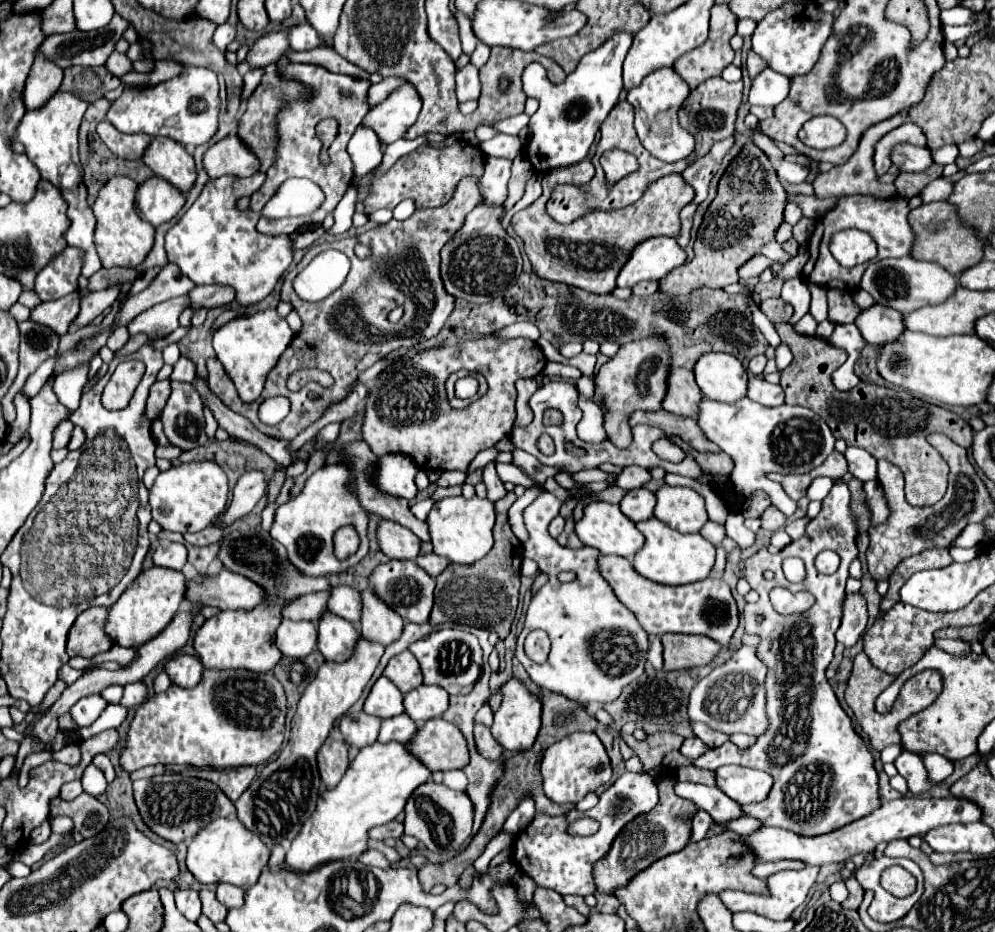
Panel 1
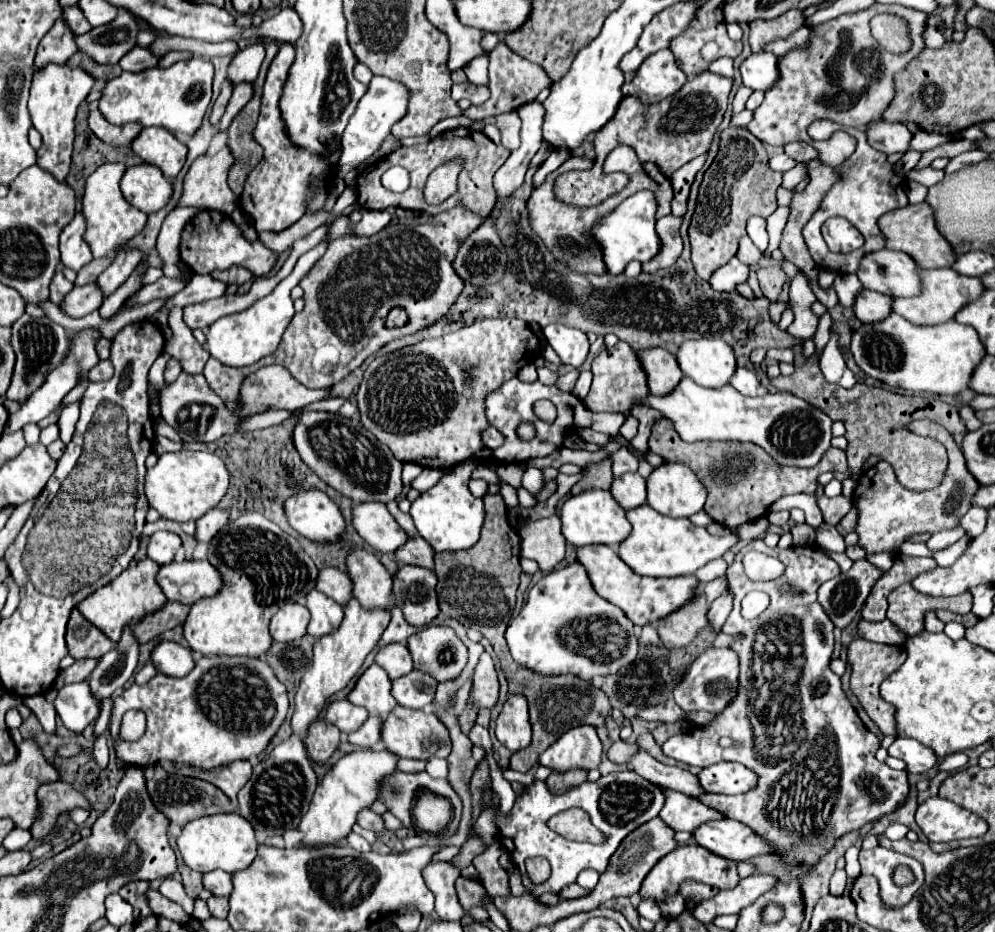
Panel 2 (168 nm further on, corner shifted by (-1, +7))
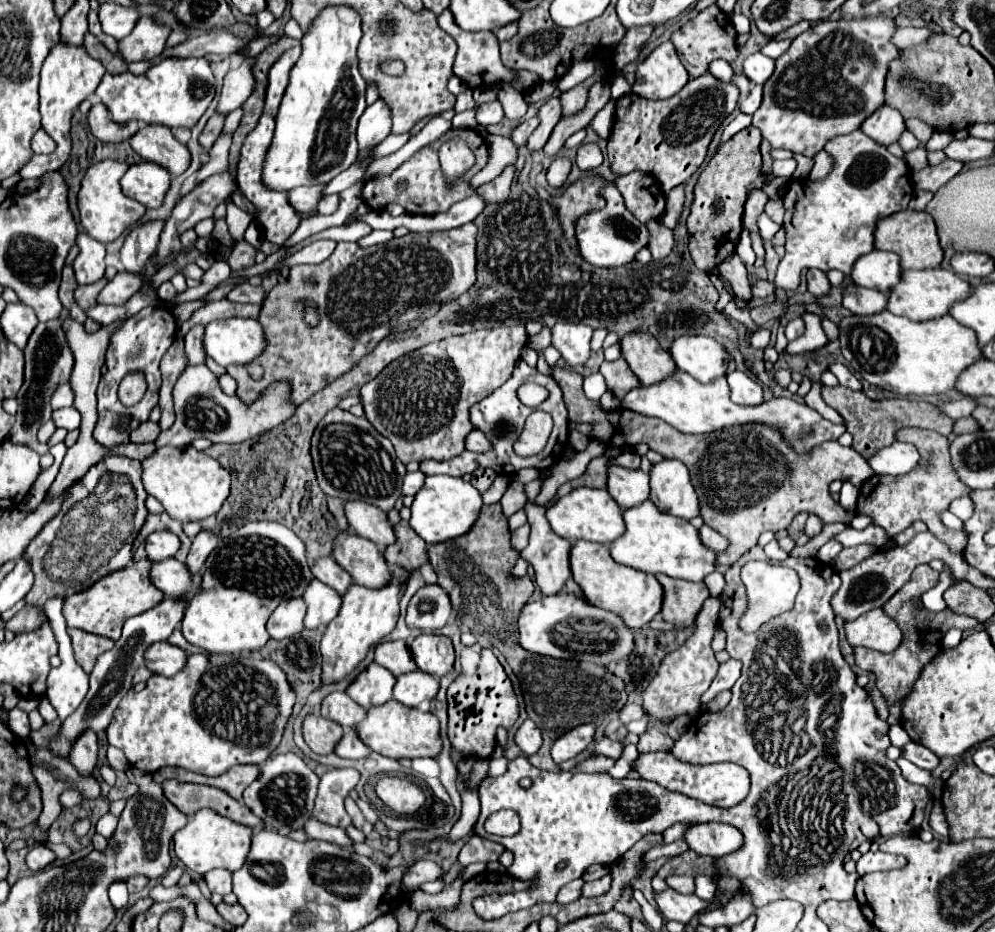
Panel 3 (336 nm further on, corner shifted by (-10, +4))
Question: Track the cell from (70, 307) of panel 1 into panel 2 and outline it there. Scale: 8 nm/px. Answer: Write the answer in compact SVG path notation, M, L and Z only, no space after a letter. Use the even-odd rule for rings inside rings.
M93 282L87 286L75 286L69 292L69 296L65 296L65 302L61 308L73 318L81 318L81 316L91 314L93 310L99 310L101 302L103 302L103 292Z

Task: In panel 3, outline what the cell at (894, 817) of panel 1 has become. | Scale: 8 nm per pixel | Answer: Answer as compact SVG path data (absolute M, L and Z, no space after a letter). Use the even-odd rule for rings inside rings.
M722 823L692 825L684 837L692 851L712 857L724 857L736 853L744 845L744 835L736 827Z

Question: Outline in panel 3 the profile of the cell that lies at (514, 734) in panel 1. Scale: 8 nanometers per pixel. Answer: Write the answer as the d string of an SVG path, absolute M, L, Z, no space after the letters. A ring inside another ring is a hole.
M526 719L526 721L520 725L520 729L516 731L514 741L516 741L516 745L520 747L520 751L530 757L530 755L538 753L538 749L542 747L542 733L540 733L540 729L534 725L534 721Z

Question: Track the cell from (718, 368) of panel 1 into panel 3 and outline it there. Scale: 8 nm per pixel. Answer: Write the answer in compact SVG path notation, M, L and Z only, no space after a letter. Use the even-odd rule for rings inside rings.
M700 335L678 337L672 343L670 353L676 361L676 367L690 373L700 383L712 383L720 377L726 377L728 361L732 359L722 343Z

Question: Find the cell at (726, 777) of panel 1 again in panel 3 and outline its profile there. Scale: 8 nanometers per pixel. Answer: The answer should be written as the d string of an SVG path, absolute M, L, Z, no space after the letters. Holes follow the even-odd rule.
M640 753L638 757L638 773L640 777L648 781L656 781L658 785L690 795L694 799L700 799L704 803L716 805L716 807L734 807L742 799L746 799L750 789L750 773L736 765L736 763L716 763L716 765L688 765L678 759L674 759L672 753Z

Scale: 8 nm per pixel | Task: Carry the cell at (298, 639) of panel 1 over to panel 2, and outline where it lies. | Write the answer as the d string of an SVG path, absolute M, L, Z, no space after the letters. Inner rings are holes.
M285 604L279 608L271 622L269 622L269 634L275 642L291 642L295 638L305 636L309 624L309 610L301 604Z

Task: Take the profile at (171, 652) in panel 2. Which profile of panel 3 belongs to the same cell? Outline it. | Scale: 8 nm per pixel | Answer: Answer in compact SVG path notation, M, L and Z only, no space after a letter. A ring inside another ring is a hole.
M168 641L154 643L146 651L146 667L152 673L164 675L164 677L174 677L178 671L186 667L186 661L188 661L186 651L182 651L176 645L170 645Z

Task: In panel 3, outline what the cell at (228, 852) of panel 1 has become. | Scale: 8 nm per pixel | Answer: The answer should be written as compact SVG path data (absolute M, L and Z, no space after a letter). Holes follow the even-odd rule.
M202 809L196 815L192 815L180 831L174 835L174 851L178 859L194 873L208 873L210 869L222 867L228 871L238 871L244 867L246 857L250 853L252 843L252 829L246 825L240 825L228 817L220 817L218 813L210 809Z

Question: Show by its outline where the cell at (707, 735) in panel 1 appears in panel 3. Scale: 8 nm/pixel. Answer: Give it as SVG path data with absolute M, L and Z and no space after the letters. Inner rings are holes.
M630 703L630 705L626 705L626 707L622 709L622 713L620 713L620 721L622 721L624 725L626 725L628 721L642 719L642 717L646 717L646 711L642 709L640 703Z

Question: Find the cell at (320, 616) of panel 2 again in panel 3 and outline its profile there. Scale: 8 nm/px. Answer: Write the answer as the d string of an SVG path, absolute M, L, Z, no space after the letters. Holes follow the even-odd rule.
M314 579L314 583L310 583L310 587L306 589L304 601L308 605L308 613L304 619L306 629L318 629L320 625L328 625L330 621L334 621L342 605L340 595L332 587L318 583L318 579Z

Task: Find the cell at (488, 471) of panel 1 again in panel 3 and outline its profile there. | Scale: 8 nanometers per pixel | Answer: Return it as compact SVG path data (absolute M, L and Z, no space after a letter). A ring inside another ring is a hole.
M526 503L524 511L528 515L528 523L532 525L532 533L530 533L528 547L520 553L520 557L526 559L534 567L536 583L542 589L542 595L554 595L564 587L566 579L570 577L570 549L572 549L572 545L566 539L562 539L560 535L556 535L552 531L550 523L546 523L546 517L544 517L546 509L544 507L540 507L536 503Z

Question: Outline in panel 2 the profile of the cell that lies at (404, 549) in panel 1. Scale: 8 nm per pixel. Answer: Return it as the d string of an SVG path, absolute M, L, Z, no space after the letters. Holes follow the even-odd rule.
M365 502L355 504L351 510L351 522L357 534L375 550L393 554L399 546L405 544L405 538L409 538L399 524L393 520L385 504L377 502Z

